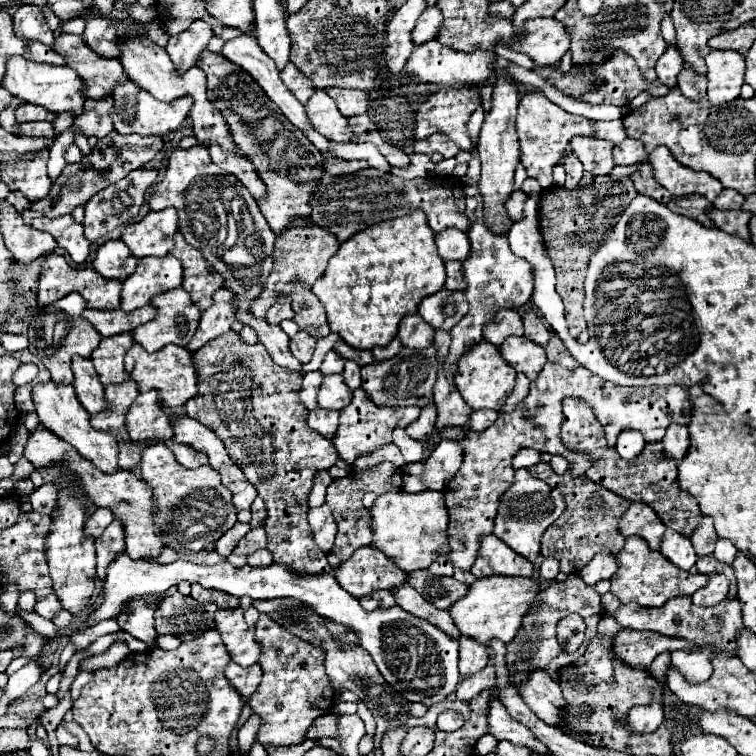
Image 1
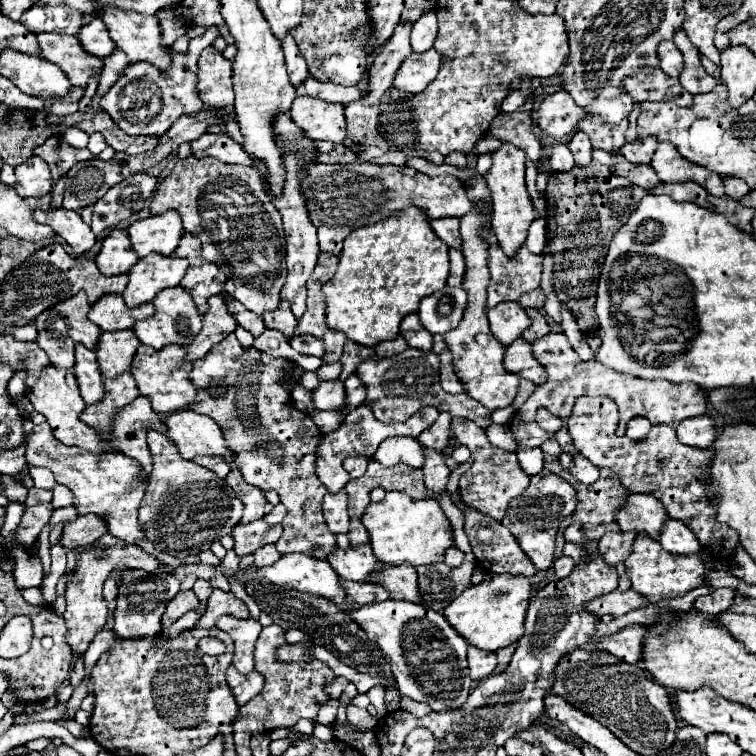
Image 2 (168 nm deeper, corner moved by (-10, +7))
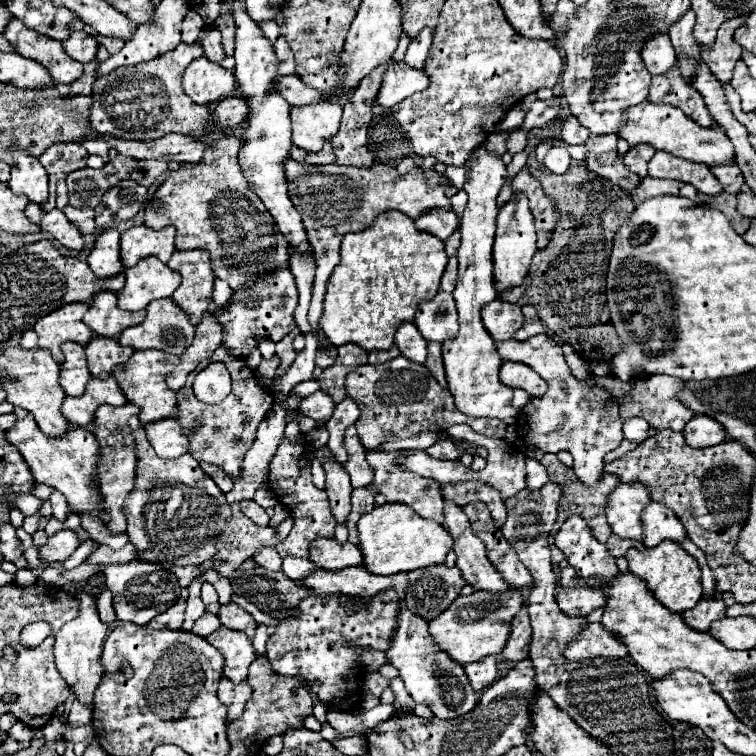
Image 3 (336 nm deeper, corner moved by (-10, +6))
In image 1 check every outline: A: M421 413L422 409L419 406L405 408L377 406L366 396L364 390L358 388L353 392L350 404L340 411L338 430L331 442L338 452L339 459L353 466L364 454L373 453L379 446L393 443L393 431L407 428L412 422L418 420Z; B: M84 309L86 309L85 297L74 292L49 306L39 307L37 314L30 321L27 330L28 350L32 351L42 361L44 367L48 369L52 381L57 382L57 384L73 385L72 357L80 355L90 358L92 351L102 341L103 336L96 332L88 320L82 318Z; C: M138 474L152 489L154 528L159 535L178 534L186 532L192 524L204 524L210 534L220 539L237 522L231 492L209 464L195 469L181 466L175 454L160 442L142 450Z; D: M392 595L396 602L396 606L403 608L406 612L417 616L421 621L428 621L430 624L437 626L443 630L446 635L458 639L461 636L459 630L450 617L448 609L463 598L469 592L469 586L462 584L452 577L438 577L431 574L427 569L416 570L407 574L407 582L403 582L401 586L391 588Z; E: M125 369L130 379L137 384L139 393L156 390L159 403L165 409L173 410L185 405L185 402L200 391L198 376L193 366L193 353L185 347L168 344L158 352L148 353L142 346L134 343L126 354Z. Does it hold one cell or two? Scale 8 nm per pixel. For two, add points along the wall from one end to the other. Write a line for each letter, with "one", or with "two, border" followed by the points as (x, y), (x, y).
A: one
B: one
C: one
D: two, border (407, 580), (427, 601), (440, 609), (447, 609)
E: one

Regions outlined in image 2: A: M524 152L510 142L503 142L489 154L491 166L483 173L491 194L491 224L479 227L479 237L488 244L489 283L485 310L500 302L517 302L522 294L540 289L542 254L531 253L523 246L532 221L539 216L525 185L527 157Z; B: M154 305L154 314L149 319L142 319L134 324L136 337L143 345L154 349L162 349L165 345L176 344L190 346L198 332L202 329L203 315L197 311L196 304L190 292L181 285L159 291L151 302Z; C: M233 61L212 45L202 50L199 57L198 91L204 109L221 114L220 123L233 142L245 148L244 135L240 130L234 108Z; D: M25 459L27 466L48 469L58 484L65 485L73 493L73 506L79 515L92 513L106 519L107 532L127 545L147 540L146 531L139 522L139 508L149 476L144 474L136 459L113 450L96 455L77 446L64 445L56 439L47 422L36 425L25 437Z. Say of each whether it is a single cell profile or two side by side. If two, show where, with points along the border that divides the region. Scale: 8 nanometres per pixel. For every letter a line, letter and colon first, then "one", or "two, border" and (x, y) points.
A: two, border (490, 225), (501, 248), (508, 255), (512, 255), (523, 246)
B: one
C: one
D: one

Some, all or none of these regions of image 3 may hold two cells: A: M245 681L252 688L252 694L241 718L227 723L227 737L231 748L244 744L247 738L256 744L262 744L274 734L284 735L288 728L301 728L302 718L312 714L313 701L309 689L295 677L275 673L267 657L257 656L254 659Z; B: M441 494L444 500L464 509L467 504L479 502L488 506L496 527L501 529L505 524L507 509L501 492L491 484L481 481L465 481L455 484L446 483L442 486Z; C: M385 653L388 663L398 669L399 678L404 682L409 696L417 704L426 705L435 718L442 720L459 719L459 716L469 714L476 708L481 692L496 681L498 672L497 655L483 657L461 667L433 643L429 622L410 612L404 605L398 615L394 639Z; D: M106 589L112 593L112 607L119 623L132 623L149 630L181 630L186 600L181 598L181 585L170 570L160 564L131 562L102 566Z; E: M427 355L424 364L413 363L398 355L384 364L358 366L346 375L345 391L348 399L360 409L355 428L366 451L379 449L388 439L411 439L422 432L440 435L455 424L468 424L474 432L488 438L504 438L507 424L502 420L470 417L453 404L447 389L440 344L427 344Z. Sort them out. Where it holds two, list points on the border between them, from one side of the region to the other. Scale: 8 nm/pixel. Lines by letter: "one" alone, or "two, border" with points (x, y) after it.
A: one
B: one
C: two, border (463, 667), (469, 685), (479, 694)
D: two, border (180, 598), (162, 612), (144, 626)
E: two, border (423, 364), (431, 375), (446, 388)

